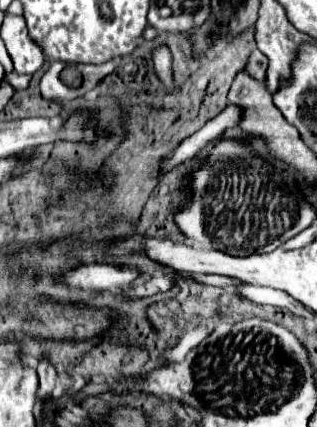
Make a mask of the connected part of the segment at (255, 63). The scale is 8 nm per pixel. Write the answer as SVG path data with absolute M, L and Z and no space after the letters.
M256 50L254 54L250 54L244 70L246 70L250 76L254 76L254 80L260 80L260 82L262 82L262 80L266 78L266 56L264 56L260 50Z

